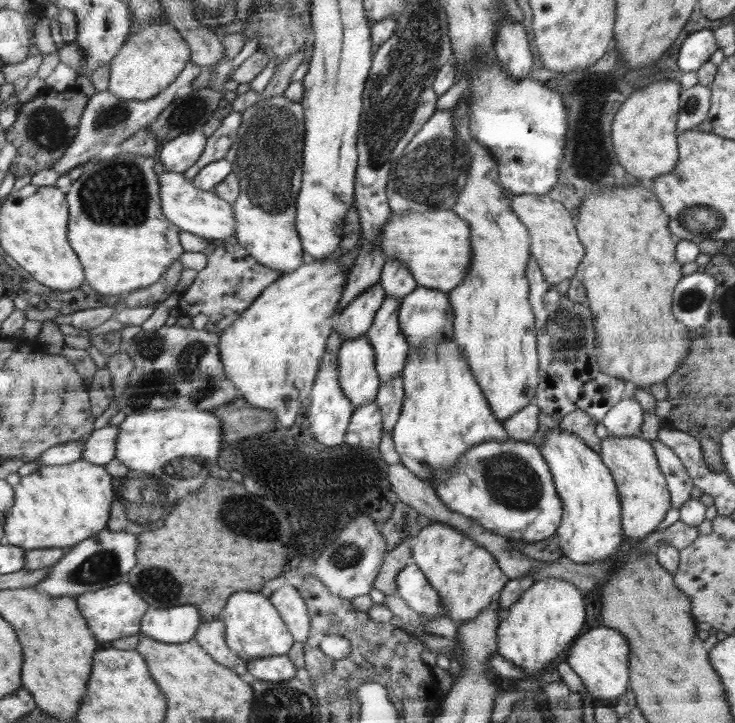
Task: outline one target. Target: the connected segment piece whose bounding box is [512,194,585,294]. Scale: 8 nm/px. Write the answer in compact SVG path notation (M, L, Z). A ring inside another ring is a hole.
M547 194L516 195L515 202L512 202L512 210L519 215L519 218L524 218L524 222L528 222L528 226L532 226L531 242L536 242L536 246L532 246L532 250L536 250L535 259L539 263L544 278L548 282L560 286L560 293L566 293L571 278L576 272L576 266L579 266L585 252L585 246L578 239L572 213L563 203L556 202Z

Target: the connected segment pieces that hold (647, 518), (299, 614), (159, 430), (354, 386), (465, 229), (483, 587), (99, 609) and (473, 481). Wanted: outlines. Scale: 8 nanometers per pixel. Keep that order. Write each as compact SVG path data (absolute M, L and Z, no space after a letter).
M609 435L601 440L598 453L611 469L618 486L620 502L623 506L623 534L642 539L648 536L648 533L658 530L670 509L670 494L668 494L666 478L658 468L651 442L638 436Z
M284 586L270 596L279 615L291 627L291 634L296 642L304 643L310 637L310 616L302 596L292 586Z
M170 407L162 410L145 410L128 415L118 426L116 450L114 457L129 469L146 472L151 477L160 480L168 488L174 490L176 498L186 498L194 494L206 481L206 472L216 466L220 450L222 450L223 422L210 411L191 408Z
M358 336L344 341L338 352L339 383L344 394L351 399L352 406L364 406L375 402L379 382L376 370L375 348L368 336Z
M452 209L391 211L391 216L372 246L380 248L386 262L398 260L400 264L407 265L419 287L430 287L445 293L464 281L472 262L470 227Z
M432 522L422 528L414 539L411 554L414 564L420 567L431 586L439 592L444 608L449 612L447 617L455 623L462 624L474 619L504 590L508 578L501 571L495 555L486 547L480 546L472 537L468 537L468 534L446 523Z
M128 582L86 593L74 599L76 603L80 602L80 610L95 638L105 645L128 636L139 635L144 614L152 608L141 598L139 592L134 592L134 586Z
M527 441L474 445L460 456L454 468L436 469L430 483L450 510L473 518L512 542L544 540L556 532L563 518L563 501L556 492L551 468L538 447Z

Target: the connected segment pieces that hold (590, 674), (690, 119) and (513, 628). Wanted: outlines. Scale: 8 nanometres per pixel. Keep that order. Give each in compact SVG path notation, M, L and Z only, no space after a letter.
M595 627L580 636L573 644L572 650L566 655L565 660L570 668L580 676L584 688L595 699L618 698L626 693L628 688L628 654L630 648L618 630Z
M696 84L684 90L684 114L680 114L680 133L698 128L707 119L710 107L710 90L704 84Z
M548 578L540 580L512 604L502 617L498 628L499 648L502 658L512 661L526 671L528 676L538 674L554 660L568 644L578 636L584 626L584 596L572 582L564 579Z

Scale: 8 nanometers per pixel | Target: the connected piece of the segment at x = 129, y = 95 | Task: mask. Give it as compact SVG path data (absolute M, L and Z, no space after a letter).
M152 24L130 33L123 44L124 50L111 60L107 91L121 100L149 100L163 92L190 61L191 50L187 41L172 25Z

